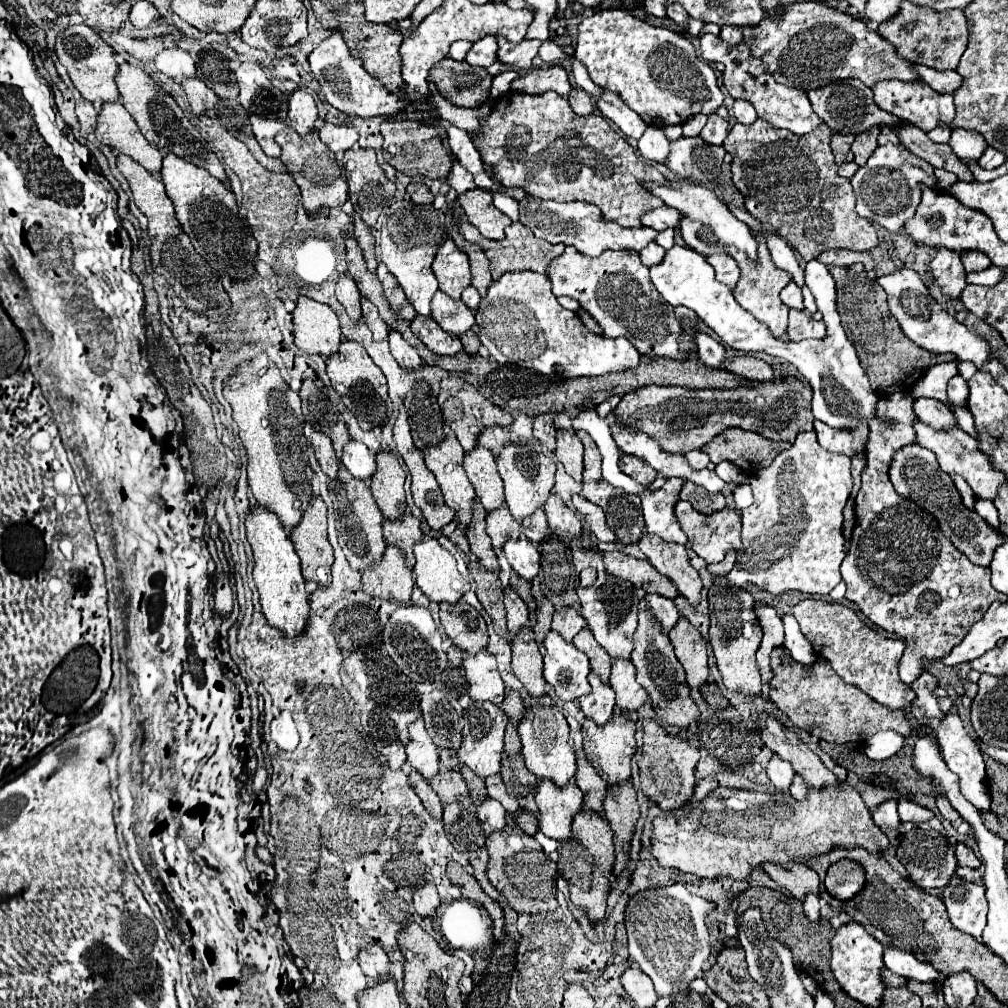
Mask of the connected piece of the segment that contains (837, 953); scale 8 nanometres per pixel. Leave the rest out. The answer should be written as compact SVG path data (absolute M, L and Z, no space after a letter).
M849 921L845 925L841 925L835 933L835 937L831 939L831 947L833 947L833 959L831 959L831 971L835 975L835 979L839 981L841 989L853 997L855 1001L867 1005L867 1007L877 1007L881 1003L881 995L885 985L881 985L881 949L883 945L867 933L867 929L855 921Z

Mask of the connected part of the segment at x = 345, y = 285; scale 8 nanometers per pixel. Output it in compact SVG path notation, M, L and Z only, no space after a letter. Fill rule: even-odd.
M341 273L341 275L339 275L335 293L337 293L339 303L345 307L347 315L349 315L353 321L361 319L361 303L359 303L361 295L359 295L359 289L357 289L355 281L353 281L347 273Z

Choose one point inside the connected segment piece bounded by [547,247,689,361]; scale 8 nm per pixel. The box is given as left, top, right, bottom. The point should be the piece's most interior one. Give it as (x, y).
(615, 288)

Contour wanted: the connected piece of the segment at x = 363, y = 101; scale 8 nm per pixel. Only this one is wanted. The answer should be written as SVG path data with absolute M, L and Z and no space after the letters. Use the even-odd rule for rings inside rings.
M333 33L325 41L321 41L311 53L309 53L309 65L311 71L315 73L315 79L319 81L327 101L347 113L347 115L361 115L361 117L373 117L373 115L383 115L391 117L401 113L407 105L399 99L399 95L391 93L379 79L369 75L363 69L363 61L359 57L353 57L351 49L347 47L343 33Z

